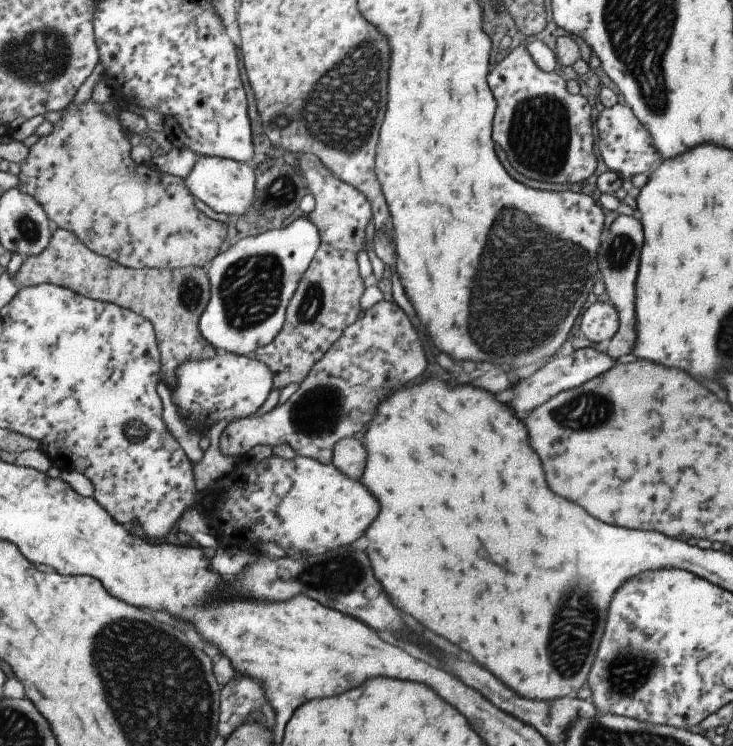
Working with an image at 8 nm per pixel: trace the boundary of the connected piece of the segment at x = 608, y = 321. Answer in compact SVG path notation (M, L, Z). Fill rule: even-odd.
M597 301L583 312L579 326L582 336L591 342L610 340L618 328L617 312L608 301Z

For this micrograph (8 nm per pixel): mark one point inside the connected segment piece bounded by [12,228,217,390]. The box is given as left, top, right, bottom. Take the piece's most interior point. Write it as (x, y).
(171, 299)

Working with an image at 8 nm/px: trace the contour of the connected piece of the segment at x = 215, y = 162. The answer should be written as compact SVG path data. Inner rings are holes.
M197 155L193 166L182 179L190 195L217 213L243 216L250 205L254 191L253 170L242 162L214 156Z

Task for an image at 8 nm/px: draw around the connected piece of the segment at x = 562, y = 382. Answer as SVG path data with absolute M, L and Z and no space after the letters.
M595 347L575 349L573 353L565 356L565 358L551 359L550 362L533 372L528 378L519 379L511 388L515 392L515 398L509 402L509 406L511 406L513 412L531 410L531 408L544 403L559 391L581 386L584 382L603 374L603 372L607 372L613 366L616 366L615 360L609 358L605 352L597 351Z

